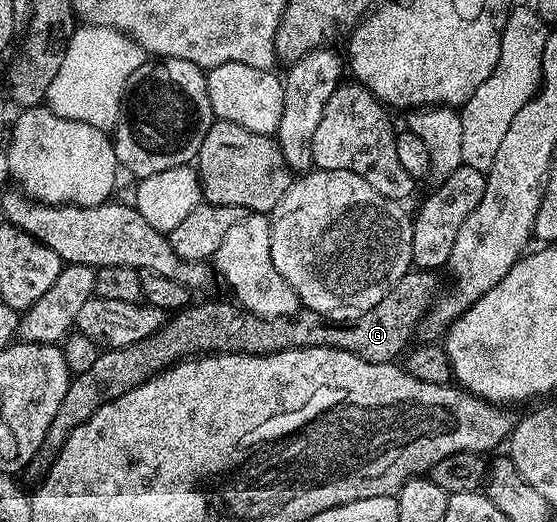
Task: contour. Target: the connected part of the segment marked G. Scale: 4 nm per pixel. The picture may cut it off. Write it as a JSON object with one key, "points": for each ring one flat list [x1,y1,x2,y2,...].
{"points":[[408,270,391,287,389,294,385,294,385,298,373,306,373,310,365,310,365,314,350,322,336,322,306,310,270,320,240,308,235,302,226,304,219,300,216,304,192,303,174,313,159,327,159,331,149,334,149,338,141,338,141,342,133,342,129,346,100,351,89,370,72,375,71,384,65,390,65,398,61,398,61,407,57,409,57,415,43,439,38,459,44,462,54,460,65,438,69,438,69,434,77,430,77,426,81,426,81,422,89,419,98,408,105,406,105,402,113,402,113,398,129,394,129,390,141,386,158,372,188,358,217,352,268,356,290,348,340,348,369,362,392,363,396,359,395,355,399,351,402,353,412,343,410,340,415,327,424,323,432,304,440,295,439,280,435,276,438,275,431,270]]}

